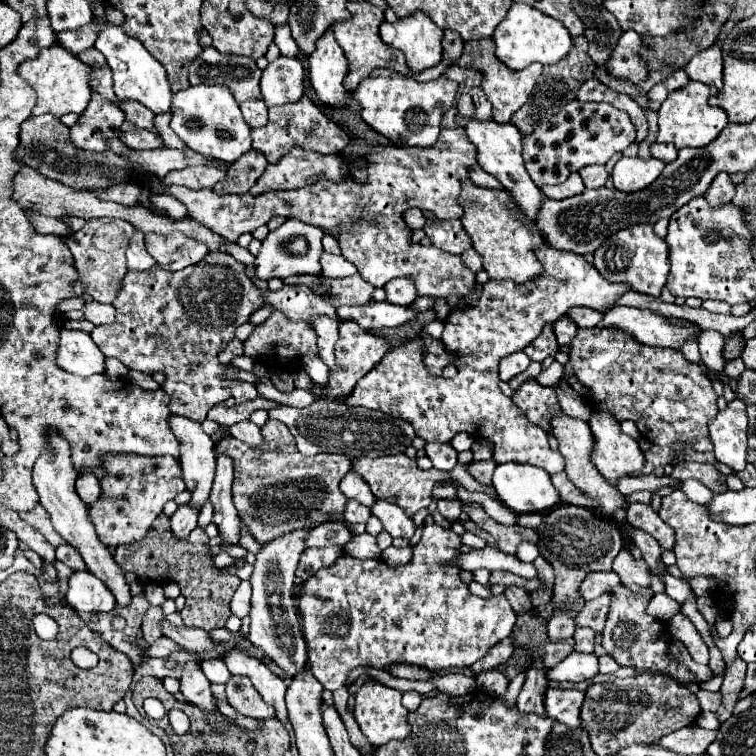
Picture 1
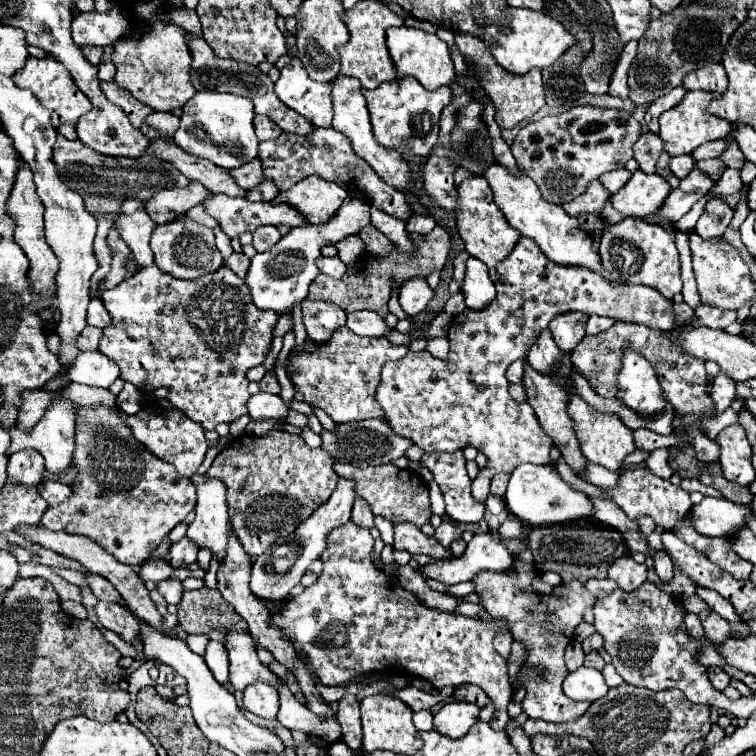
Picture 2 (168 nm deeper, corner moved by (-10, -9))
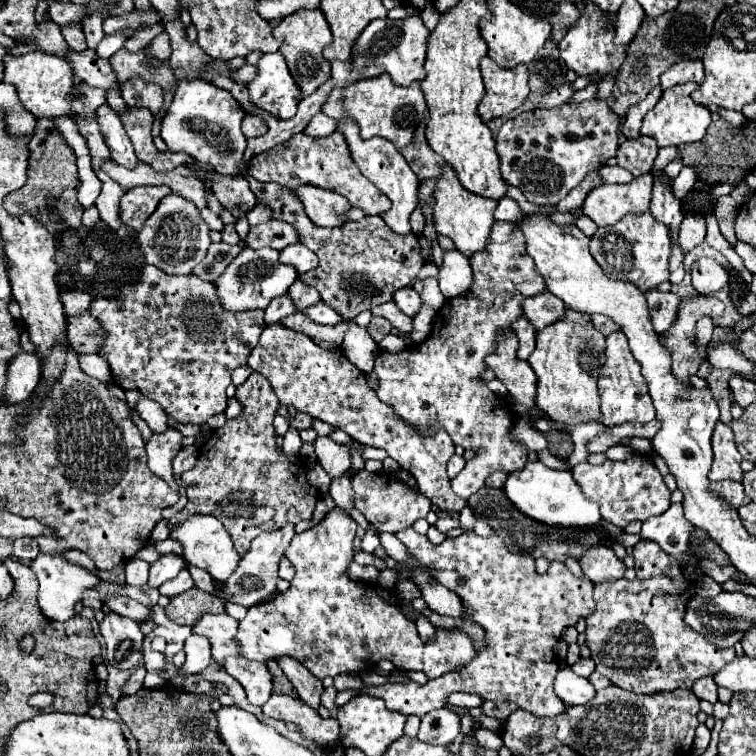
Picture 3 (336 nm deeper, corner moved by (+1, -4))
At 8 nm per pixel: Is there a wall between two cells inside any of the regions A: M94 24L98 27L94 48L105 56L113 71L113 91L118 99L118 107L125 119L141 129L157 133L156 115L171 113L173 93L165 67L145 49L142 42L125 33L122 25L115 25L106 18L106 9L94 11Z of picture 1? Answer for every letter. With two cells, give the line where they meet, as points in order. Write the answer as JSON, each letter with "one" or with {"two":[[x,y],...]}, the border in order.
{"A":{"two":[[118,100],[138,101],[155,115]]}}

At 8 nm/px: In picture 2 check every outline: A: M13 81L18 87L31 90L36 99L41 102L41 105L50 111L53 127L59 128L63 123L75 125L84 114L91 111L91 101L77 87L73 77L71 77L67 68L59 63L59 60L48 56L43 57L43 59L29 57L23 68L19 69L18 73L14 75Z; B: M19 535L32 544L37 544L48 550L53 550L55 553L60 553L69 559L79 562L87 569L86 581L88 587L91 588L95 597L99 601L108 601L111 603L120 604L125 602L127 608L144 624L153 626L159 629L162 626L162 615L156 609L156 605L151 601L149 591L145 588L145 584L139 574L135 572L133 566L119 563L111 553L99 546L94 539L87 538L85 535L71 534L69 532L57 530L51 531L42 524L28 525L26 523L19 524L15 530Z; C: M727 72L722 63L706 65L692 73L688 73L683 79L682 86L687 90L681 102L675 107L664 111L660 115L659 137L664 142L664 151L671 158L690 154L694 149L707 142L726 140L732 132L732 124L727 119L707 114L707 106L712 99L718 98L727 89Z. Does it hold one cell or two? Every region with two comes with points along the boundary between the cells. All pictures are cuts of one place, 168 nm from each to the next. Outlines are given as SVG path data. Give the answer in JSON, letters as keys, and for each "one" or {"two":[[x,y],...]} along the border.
{"A":"one","B":{"two":[[88,572],[100,574],[105,578],[120,594],[122,601]]},"C":{"two":[[687,91],[701,89],[711,90],[719,94]]}}

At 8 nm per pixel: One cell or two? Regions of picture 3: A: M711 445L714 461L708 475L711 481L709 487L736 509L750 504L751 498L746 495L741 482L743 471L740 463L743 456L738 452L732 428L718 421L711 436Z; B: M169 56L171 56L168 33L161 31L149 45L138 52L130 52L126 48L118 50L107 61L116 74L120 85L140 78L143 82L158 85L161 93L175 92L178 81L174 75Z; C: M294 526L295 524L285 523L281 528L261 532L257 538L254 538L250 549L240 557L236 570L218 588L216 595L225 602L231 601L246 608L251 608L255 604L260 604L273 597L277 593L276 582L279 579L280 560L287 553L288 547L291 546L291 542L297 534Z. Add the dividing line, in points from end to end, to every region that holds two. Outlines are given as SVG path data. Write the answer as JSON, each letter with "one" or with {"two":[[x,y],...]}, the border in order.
{"A":{"two":[[711,481],[721,479],[740,481]]},"B":{"two":[[149,44],[150,52],[157,59],[168,59]]},"C":"one"}

